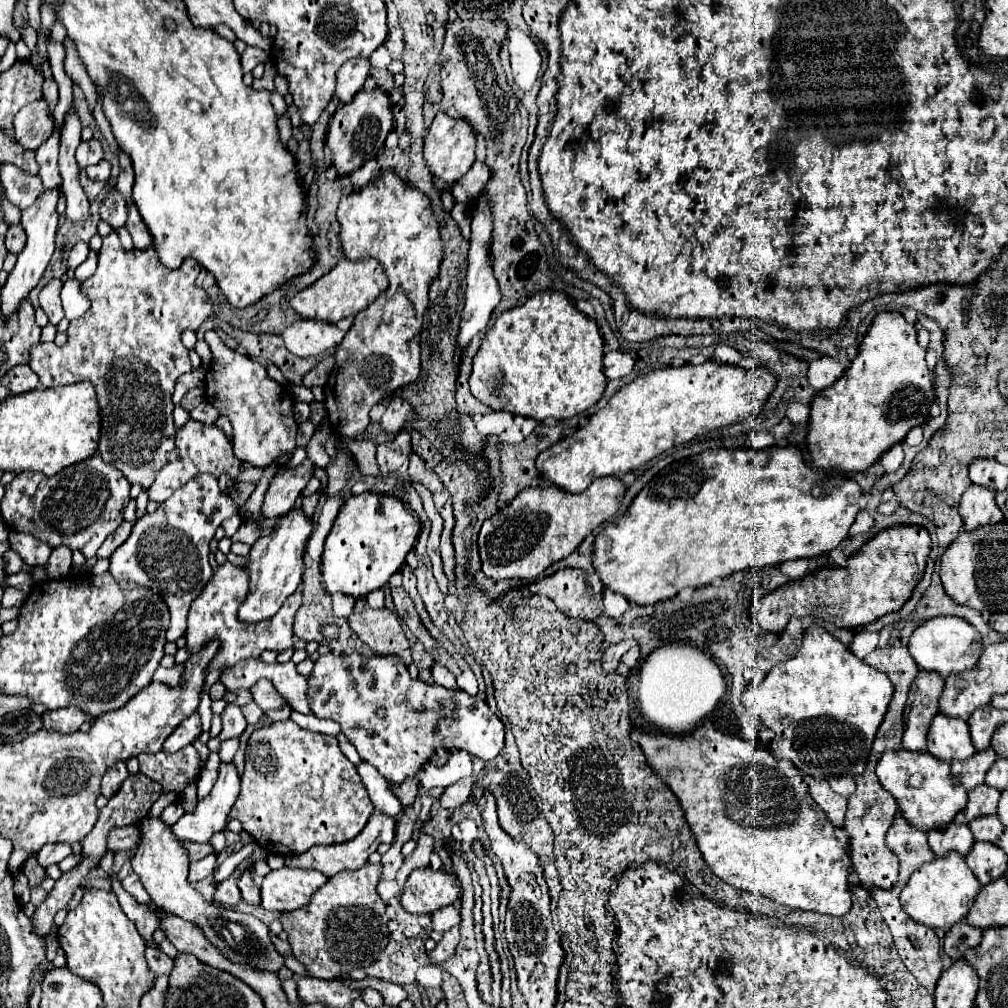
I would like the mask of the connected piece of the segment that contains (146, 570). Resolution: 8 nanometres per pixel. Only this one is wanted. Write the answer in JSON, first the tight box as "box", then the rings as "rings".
{"box":[110,476,238,642],"rings":[[[194,476],[168,500],[164,500],[156,512],[144,514],[134,524],[128,540],[110,556],[110,574],[116,580],[136,582],[162,596],[170,610],[170,628],[166,632],[170,642],[184,636],[190,604],[198,598],[214,574],[208,562],[208,544],[220,522],[234,514],[238,514],[234,498],[218,488],[218,480],[214,476]]]}

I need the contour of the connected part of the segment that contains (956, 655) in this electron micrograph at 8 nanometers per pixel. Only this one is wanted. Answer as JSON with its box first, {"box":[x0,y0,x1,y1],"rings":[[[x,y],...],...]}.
{"box":[908,616,982,678],"rings":[[[938,616],[938,618],[930,618],[926,622],[922,622],[910,636],[908,642],[908,650],[914,658],[914,662],[918,664],[920,670],[934,670],[938,674],[942,674],[944,678],[948,674],[958,674],[964,672],[972,666],[976,666],[980,654],[982,654],[982,636],[978,634],[978,630],[974,630],[974,626],[970,626],[970,622],[966,622],[964,618],[958,616]]]}

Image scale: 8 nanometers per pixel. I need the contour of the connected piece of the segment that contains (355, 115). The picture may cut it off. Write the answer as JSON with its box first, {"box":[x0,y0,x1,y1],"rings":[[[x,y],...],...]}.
{"box":[326,88,394,176],"rings":[[[374,88],[370,92],[360,90],[352,102],[338,108],[328,124],[328,134],[326,134],[326,146],[330,148],[332,164],[336,166],[338,174],[346,176],[358,170],[364,162],[376,158],[384,146],[388,132],[392,130],[392,124],[394,124],[392,102],[388,94],[382,92],[380,88]]]}

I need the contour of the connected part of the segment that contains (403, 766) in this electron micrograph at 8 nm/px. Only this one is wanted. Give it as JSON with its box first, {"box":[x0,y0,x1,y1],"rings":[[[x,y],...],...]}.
{"box":[308,652,504,784],"rings":[[[328,652],[328,654],[322,654],[322,656],[318,658],[318,662],[314,664],[314,670],[312,670],[312,674],[310,674],[310,682],[308,682],[308,684],[310,684],[308,696],[310,696],[310,706],[312,706],[314,716],[316,716],[316,718],[330,718],[330,720],[338,722],[338,724],[340,724],[340,732],[354,744],[354,748],[358,750],[360,758],[366,760],[366,762],[370,762],[390,784],[402,784],[408,776],[414,776],[414,774],[436,754],[436,748],[440,748],[440,746],[446,748],[446,750],[448,750],[448,748],[466,750],[468,754],[478,756],[478,758],[484,758],[484,760],[492,760],[496,754],[500,754],[500,750],[502,750],[502,746],[504,746],[504,726],[502,726],[502,722],[498,720],[498,716],[488,708],[486,702],[482,702],[478,696],[472,698],[472,696],[468,696],[468,694],[462,692],[462,690],[450,692],[450,690],[446,690],[446,688],[442,688],[442,686],[436,686],[436,684],[426,684],[426,682],[422,682],[422,680],[412,680],[408,668],[406,668],[404,662],[402,662],[400,658],[396,658],[396,656],[372,656],[372,658],[366,658],[366,656],[356,654],[356,652],[352,652],[352,654],[340,654],[340,656]]]}

